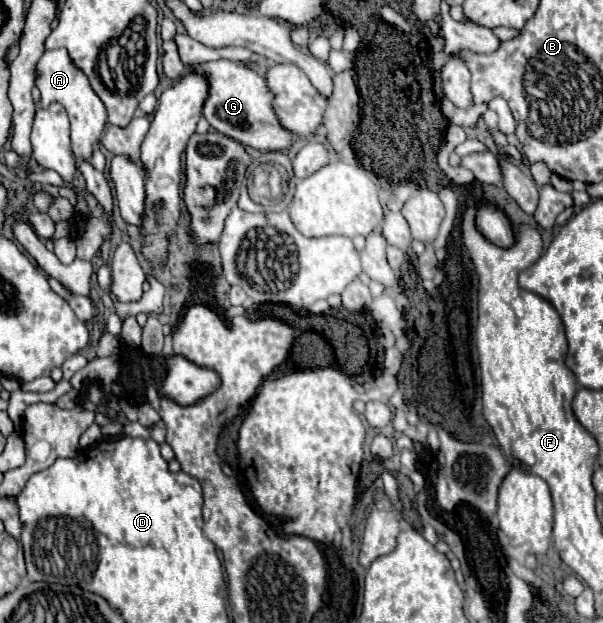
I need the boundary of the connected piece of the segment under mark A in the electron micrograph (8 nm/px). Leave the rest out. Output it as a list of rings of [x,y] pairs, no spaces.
[[[45,50],[41,60],[37,62],[35,72],[37,72],[35,86],[41,92],[39,106],[47,108],[53,102],[59,102],[65,106],[69,120],[71,120],[71,142],[73,142],[75,158],[89,160],[93,146],[99,142],[101,132],[103,132],[105,122],[107,122],[105,106],[103,106],[101,98],[93,92],[89,78],[85,76],[85,72],[81,72],[81,68],[77,68],[73,64],[73,60],[69,60],[69,52],[65,52],[65,50]]]

